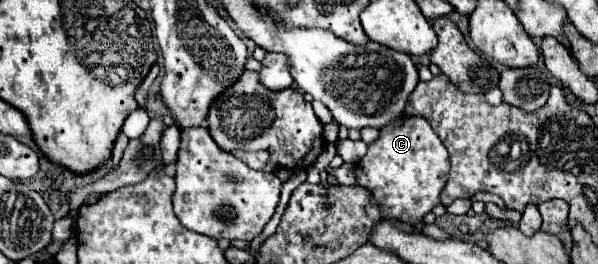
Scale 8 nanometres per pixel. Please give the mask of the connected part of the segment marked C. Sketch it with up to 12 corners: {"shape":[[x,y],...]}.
{"shape":[[403,114],[355,164],[383,218],[417,224],[439,204],[449,154]]}

